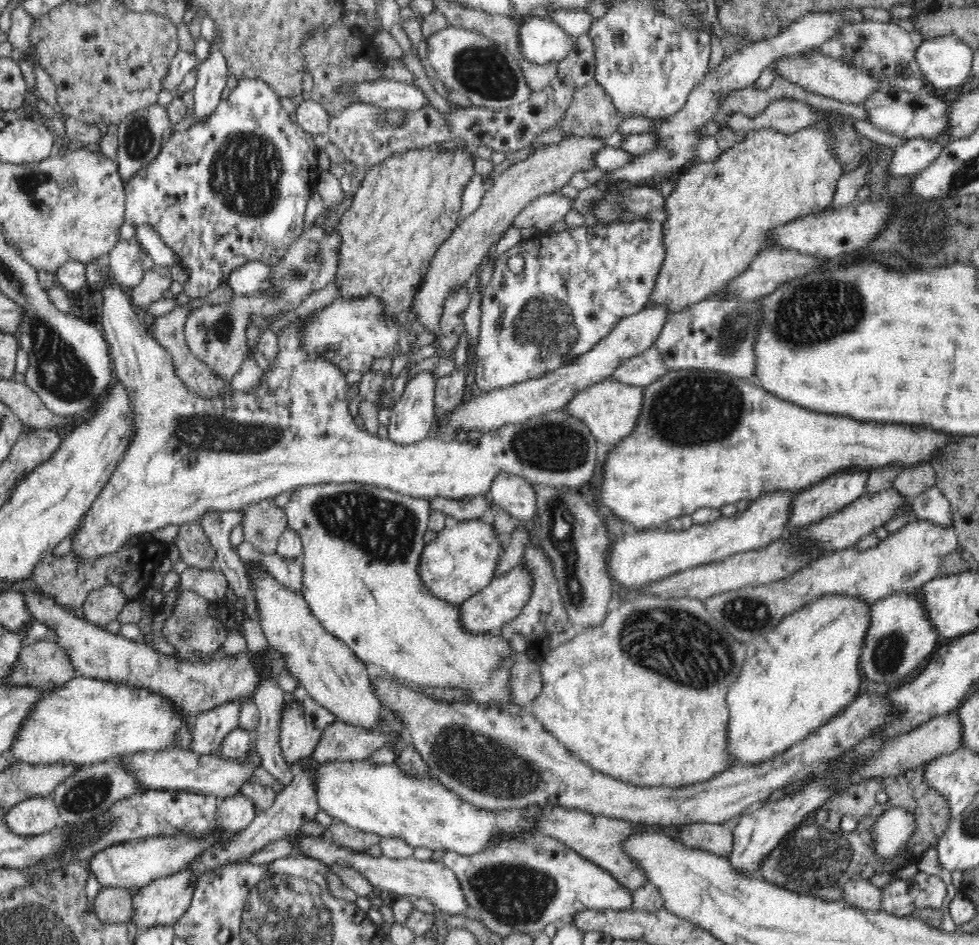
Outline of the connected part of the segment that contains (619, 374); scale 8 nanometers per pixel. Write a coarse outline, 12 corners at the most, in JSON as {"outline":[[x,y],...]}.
{"outline":[[657,346],[623,361],[610,379],[644,389],[667,373]]}

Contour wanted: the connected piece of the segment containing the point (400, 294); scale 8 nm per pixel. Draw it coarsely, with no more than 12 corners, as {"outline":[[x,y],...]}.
{"outline":[[473,150],[366,169],[337,224],[340,296],[410,307],[460,222]]}

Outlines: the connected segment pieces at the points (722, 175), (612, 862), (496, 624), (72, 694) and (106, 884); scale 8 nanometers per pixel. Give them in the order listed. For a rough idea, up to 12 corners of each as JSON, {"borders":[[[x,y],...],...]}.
{"borders":[[[826,126],[748,132],[680,175],[646,305],[722,290],[828,208]],[[550,806],[541,832],[611,872],[649,882],[623,843],[649,826]],[[516,565],[458,605],[469,634],[512,622],[530,596],[529,570]],[[76,676],[37,700],[8,755],[91,765],[175,748],[142,688]],[[154,837],[88,862],[102,889],[145,888],[187,870],[210,841]]]}

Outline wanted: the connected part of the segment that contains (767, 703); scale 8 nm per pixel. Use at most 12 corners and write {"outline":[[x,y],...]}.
{"outline":[[826,594],[746,643],[732,765],[772,760],[862,694],[871,606]]}

